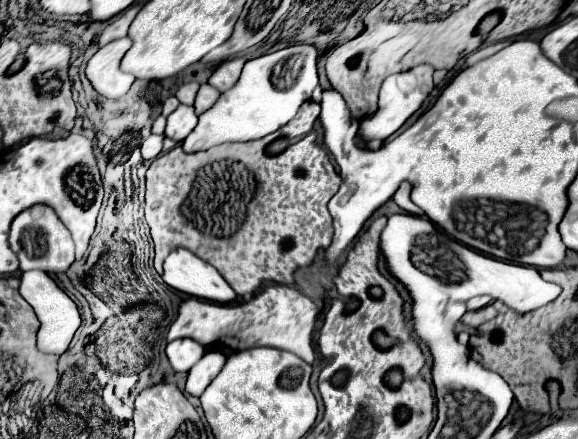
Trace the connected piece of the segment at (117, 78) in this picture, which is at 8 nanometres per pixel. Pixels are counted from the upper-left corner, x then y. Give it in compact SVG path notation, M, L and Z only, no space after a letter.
M129 37L111 41L105 47L101 47L87 63L87 69L85 69L87 79L91 81L95 91L107 99L123 97L135 81L133 75L123 73L119 69L119 63L129 47L131 47Z

